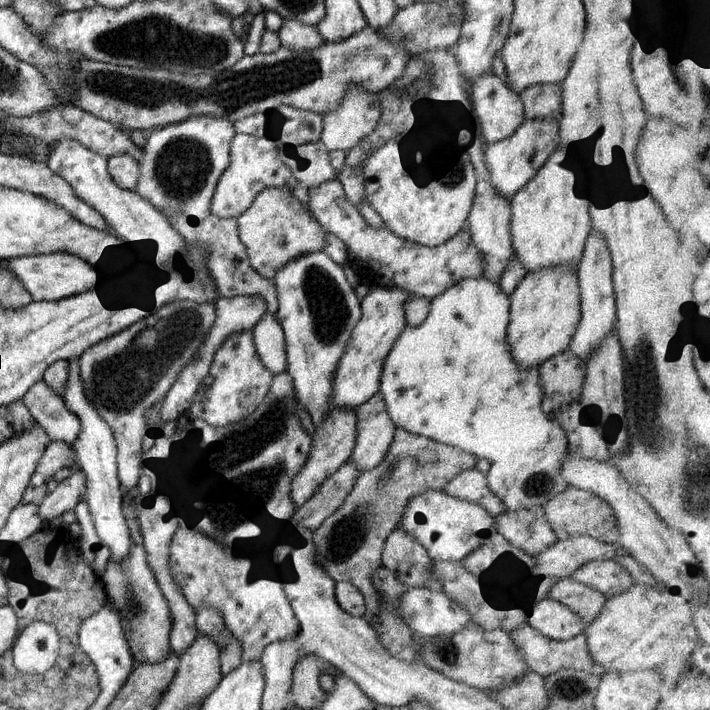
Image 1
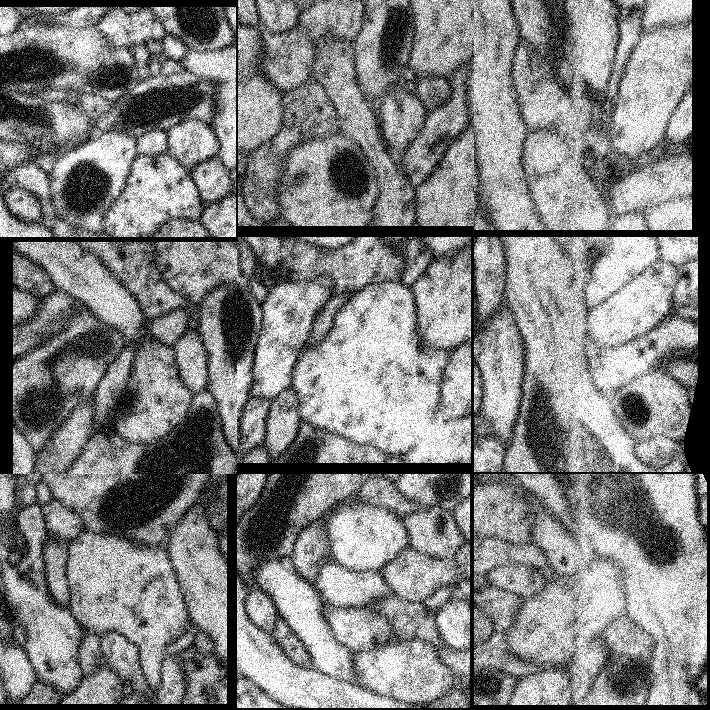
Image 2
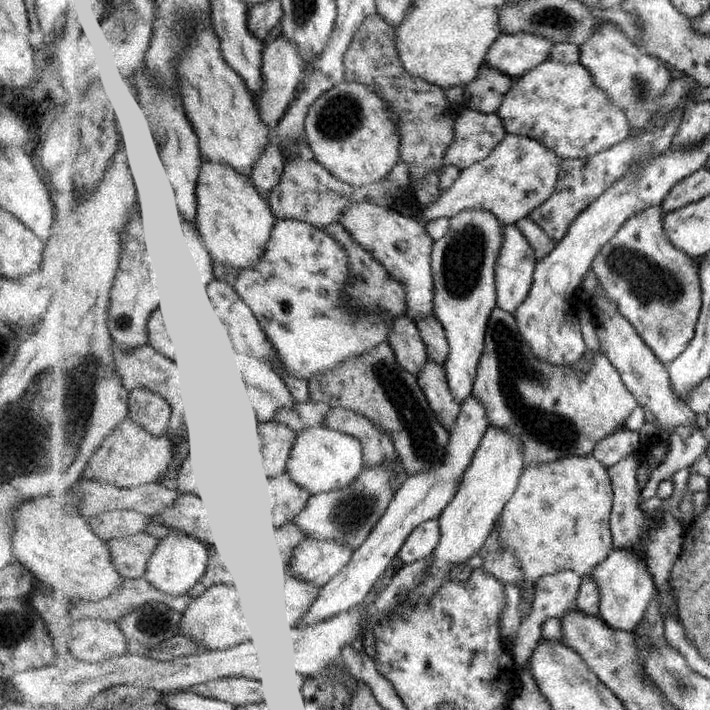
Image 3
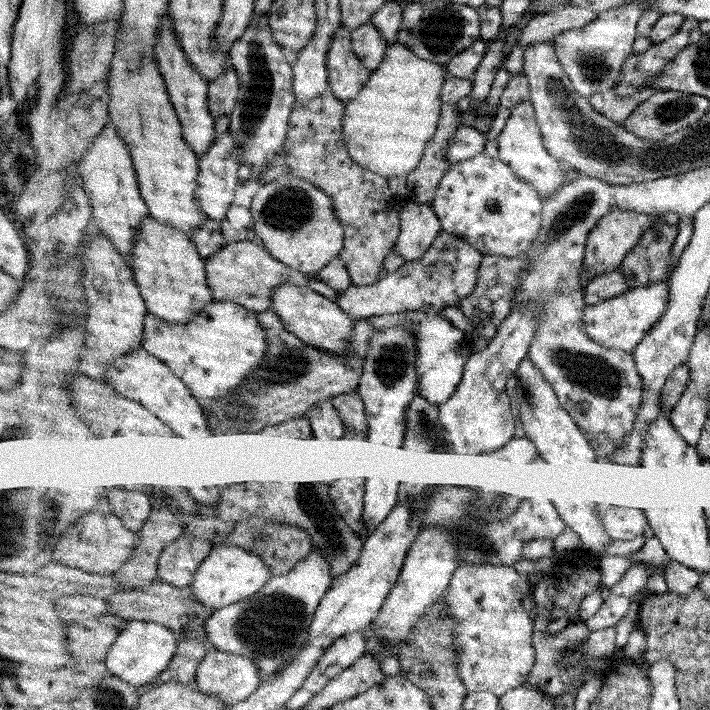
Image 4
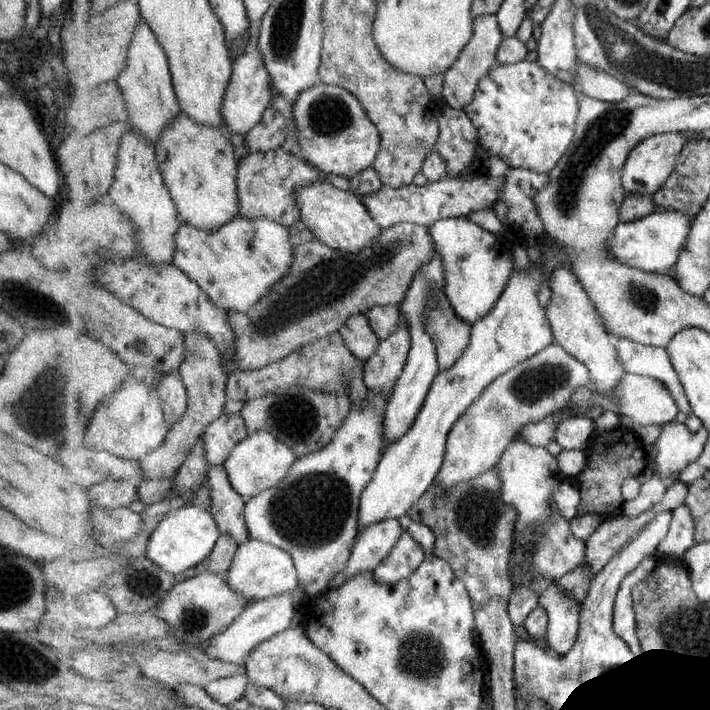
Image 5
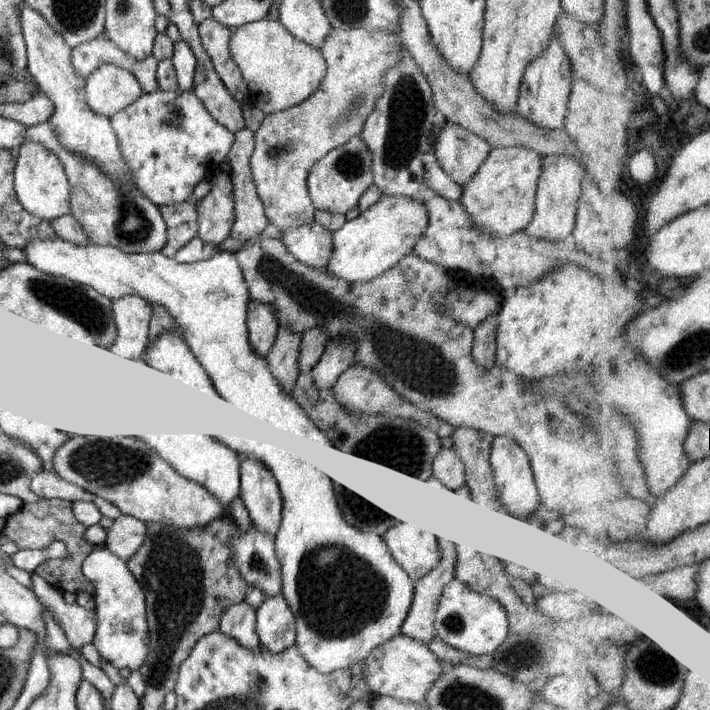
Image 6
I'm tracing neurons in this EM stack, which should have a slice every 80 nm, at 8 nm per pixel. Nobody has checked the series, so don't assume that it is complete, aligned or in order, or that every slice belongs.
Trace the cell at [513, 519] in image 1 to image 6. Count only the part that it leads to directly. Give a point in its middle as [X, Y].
[448, 468]

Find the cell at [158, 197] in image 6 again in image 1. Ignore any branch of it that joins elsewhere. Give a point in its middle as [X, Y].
[253, 165]

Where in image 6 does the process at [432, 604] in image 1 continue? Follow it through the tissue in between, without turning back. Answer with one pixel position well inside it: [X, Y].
[401, 668]

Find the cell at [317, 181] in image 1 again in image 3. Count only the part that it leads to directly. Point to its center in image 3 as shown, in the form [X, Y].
[483, 95]

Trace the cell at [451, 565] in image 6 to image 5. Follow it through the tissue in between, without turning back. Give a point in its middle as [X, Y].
[227, 510]

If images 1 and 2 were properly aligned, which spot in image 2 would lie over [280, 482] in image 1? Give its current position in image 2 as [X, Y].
[179, 491]

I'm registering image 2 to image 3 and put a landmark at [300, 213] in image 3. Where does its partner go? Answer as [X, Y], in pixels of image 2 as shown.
[384, 277]

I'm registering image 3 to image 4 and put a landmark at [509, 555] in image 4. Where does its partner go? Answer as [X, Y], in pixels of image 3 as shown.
[583, 438]

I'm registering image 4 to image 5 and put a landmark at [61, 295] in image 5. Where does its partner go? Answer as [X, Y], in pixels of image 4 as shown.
[23, 368]

